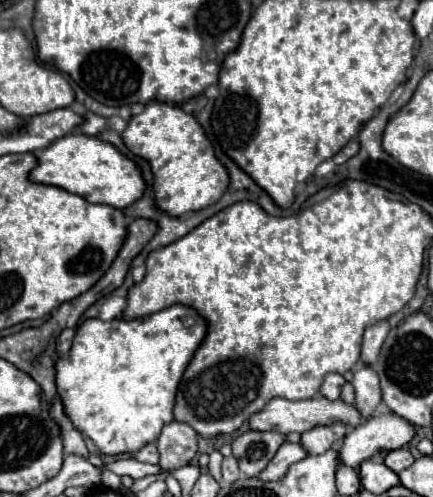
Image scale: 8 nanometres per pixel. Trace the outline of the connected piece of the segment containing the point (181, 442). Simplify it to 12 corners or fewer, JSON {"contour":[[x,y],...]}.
{"contour":[[172,420],[156,440],[160,470],[190,464],[198,434]]}

